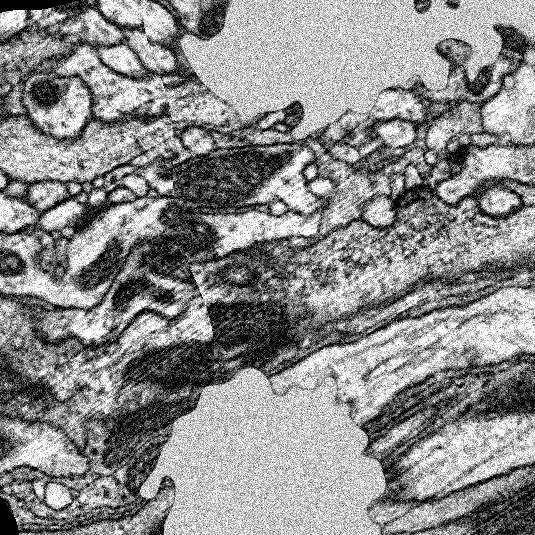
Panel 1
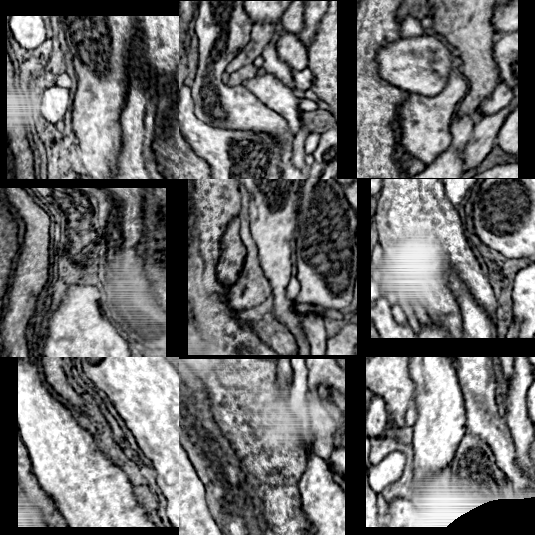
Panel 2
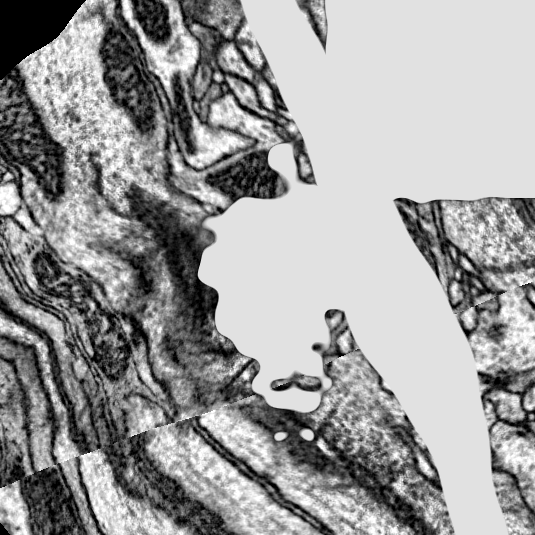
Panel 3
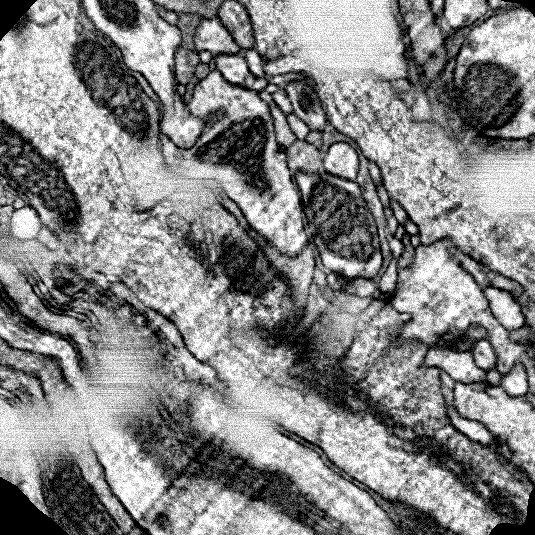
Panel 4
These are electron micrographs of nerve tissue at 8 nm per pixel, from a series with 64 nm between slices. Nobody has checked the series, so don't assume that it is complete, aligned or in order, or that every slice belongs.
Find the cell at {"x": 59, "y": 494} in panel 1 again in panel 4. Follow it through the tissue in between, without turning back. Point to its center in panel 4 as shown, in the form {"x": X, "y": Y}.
{"x": 24, "y": 224}

